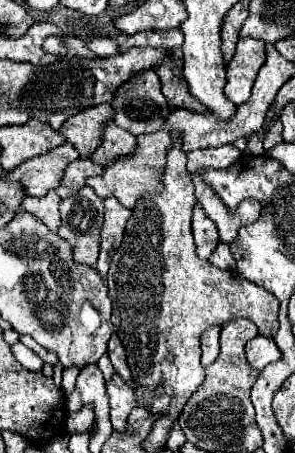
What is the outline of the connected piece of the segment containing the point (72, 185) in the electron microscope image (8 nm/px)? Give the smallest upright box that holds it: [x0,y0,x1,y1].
[54,159,102,197]

